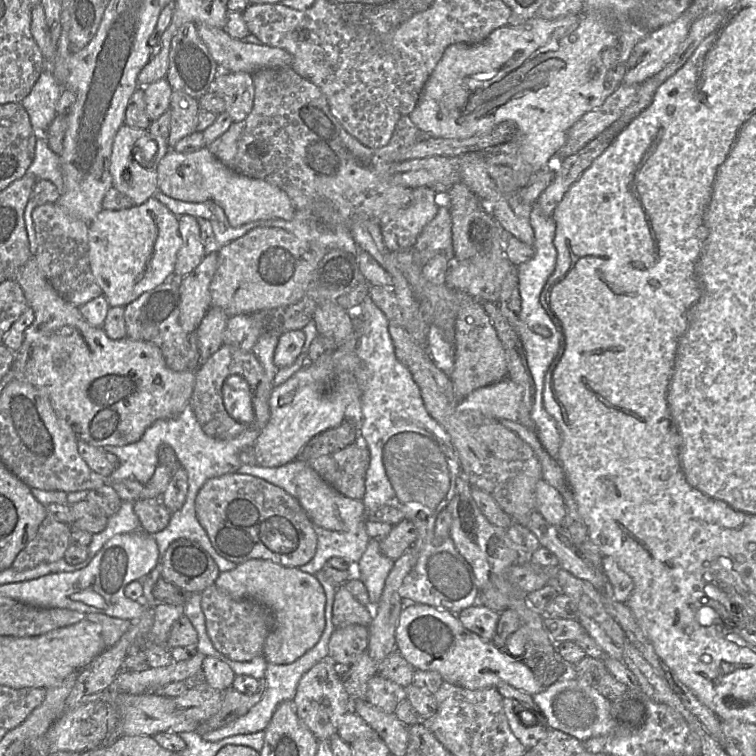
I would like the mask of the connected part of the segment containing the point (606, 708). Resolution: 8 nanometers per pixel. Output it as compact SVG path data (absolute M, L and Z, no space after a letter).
M571 671L564 673L557 681L532 695L541 709L550 729L560 730L580 741L609 734L614 727L611 715L611 701L596 688L577 678Z

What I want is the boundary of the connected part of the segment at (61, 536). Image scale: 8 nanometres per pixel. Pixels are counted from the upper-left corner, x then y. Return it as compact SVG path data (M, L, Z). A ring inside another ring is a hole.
M47 515L34 538L17 554L11 568L23 571L63 558L69 547L71 527Z

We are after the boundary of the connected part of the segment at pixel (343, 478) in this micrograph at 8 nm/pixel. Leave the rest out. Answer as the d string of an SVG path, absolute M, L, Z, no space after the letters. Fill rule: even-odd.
M359 438L342 449L302 460L308 461L309 465L340 493L362 501L370 452Z

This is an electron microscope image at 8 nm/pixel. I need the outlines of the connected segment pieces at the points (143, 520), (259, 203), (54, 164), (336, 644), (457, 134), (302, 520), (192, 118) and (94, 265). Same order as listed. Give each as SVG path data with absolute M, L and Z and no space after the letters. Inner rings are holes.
M138 499L133 511L139 519L140 529L150 535L162 531L169 524L172 512L160 499Z
M208 146L192 153L170 150L158 165L157 179L159 190L173 199L192 203L216 202L223 208L232 227L270 219L291 220L296 210L282 189L230 170L211 153Z
M45 137L37 138L35 156L26 175L34 176L37 180L49 180L57 187L59 194L62 194L64 181L60 158L49 148Z
M352 624L337 628L328 643L328 658L333 662L352 665L367 651L369 627Z
M613 9L583 11L576 15L565 16L554 20L546 20L535 16L521 25L506 25L497 28L480 43L454 43L446 48L441 59L427 79L415 108L409 115L421 134L436 138L465 139L474 135L488 133L502 122L512 122L516 127L516 134L510 141L514 141L516 145L516 158L511 167L517 173L517 187L520 189L528 184L531 175L553 165L557 153L566 141L569 129L586 113L601 106L608 96L622 83L626 71L626 63L633 48L648 34L649 31L634 23L627 14Z
M238 473L211 478L197 493L195 513L217 553L232 562L264 559L298 568L315 555L317 535L299 500L265 479Z
M173 90L169 108L171 123L168 137L171 149L179 140L197 131L200 111L198 100L184 92Z
M154 197L128 209L103 209L88 223L89 263L91 272L111 307L125 307L144 292L165 283L174 275L177 253L182 245L178 216Z

